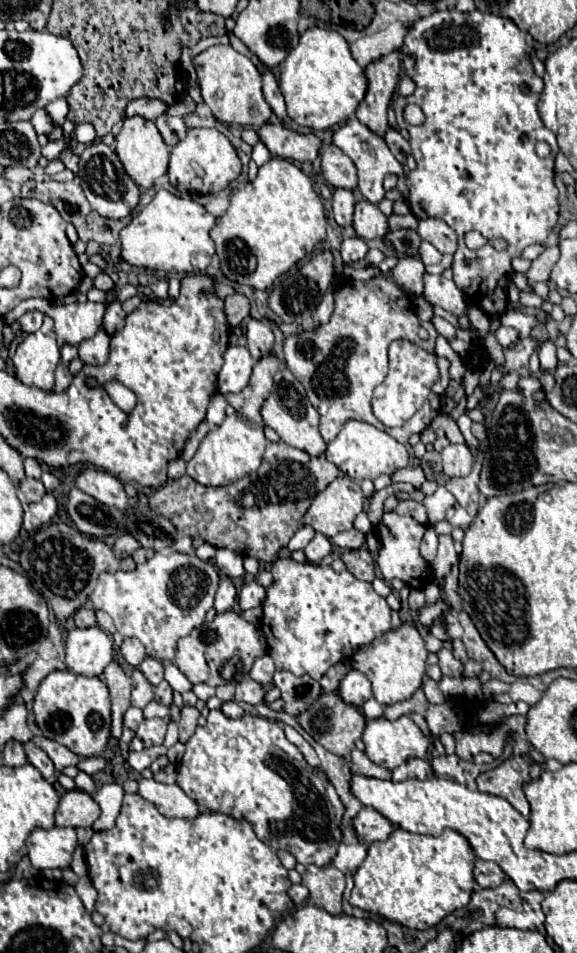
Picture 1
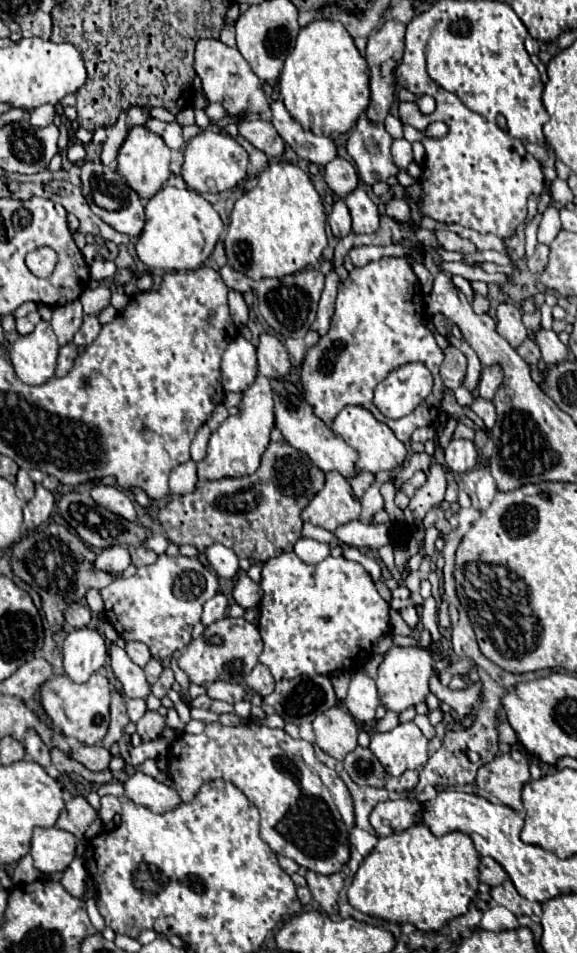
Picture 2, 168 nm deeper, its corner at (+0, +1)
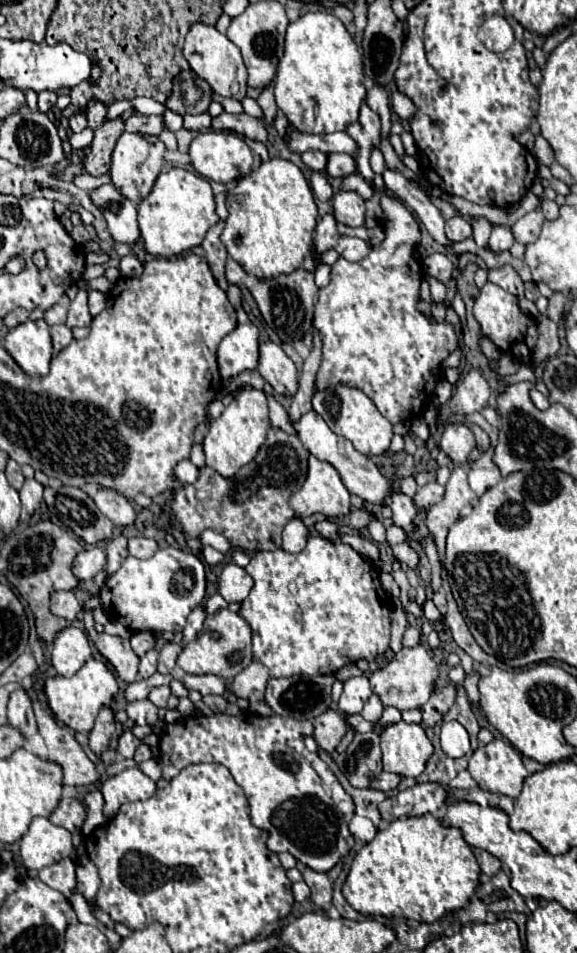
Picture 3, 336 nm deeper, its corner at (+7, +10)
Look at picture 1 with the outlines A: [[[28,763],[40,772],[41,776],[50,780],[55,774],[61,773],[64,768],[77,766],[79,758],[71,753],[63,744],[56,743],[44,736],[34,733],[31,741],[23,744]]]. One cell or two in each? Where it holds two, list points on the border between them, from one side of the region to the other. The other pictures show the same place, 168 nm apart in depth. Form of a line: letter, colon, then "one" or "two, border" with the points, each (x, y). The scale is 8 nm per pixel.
A: two, border (30, 742), (46, 754), (57, 772)

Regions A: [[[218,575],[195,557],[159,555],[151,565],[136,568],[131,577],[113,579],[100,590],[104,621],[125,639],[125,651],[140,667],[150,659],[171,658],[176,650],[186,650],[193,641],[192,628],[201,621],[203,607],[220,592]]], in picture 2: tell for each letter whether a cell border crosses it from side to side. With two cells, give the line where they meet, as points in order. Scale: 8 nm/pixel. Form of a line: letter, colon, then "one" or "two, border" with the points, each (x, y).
A: two, border (127, 642), (143, 642), (153, 657)

